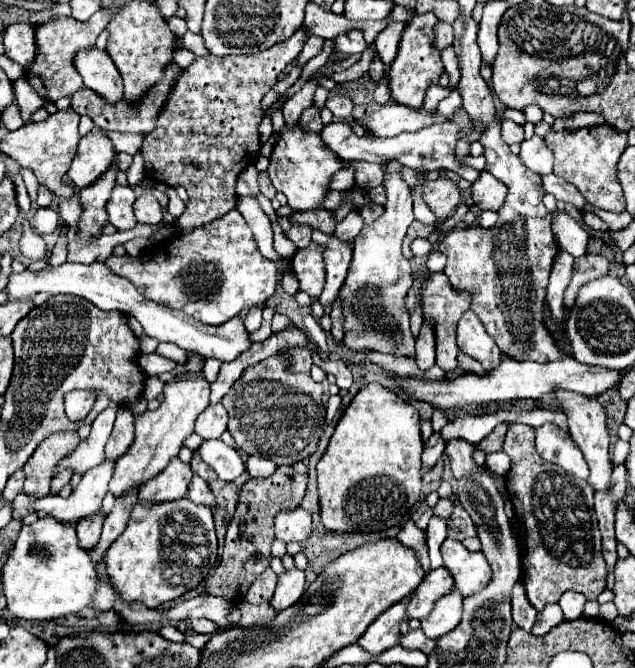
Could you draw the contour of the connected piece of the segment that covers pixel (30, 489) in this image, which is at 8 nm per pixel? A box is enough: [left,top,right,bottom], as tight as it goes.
[23,433,81,499]

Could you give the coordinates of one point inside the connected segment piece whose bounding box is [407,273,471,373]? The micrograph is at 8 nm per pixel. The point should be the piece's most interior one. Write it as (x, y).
(442, 303)

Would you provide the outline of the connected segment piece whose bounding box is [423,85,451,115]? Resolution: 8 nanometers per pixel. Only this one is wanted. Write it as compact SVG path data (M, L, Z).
M431 85L429 91L427 91L427 97L425 97L425 105L423 109L427 111L427 115L433 115L437 113L437 105L441 99L445 99L451 91L447 87L439 87L439 85Z

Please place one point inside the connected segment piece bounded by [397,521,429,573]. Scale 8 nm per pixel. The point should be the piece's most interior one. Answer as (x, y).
(411, 536)

